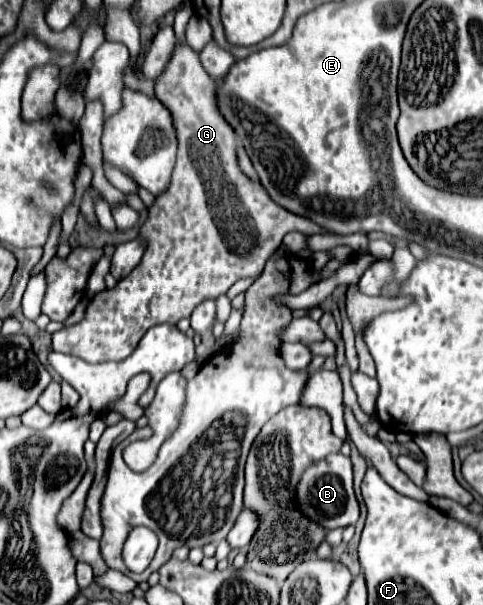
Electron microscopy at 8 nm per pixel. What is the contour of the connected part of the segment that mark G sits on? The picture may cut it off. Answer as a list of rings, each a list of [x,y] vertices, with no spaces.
[[[176,46],[172,60],[166,70],[156,78],[156,96],[168,108],[178,138],[178,162],[172,174],[170,188],[160,194],[148,212],[140,234],[148,240],[142,262],[122,278],[116,288],[98,292],[86,308],[84,318],[64,330],[52,334],[52,350],[72,354],[84,362],[120,362],[128,358],[138,346],[140,338],[148,328],[156,324],[176,324],[182,318],[190,318],[192,310],[208,300],[224,294],[240,278],[258,278],[264,270],[266,260],[282,244],[288,232],[302,234],[326,234],[306,218],[298,218],[288,210],[282,210],[266,190],[250,180],[238,166],[238,136],[226,122],[218,108],[216,84],[210,80],[198,60],[198,52],[190,46]]]

